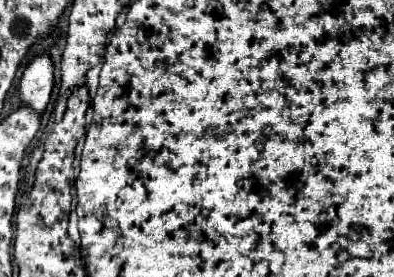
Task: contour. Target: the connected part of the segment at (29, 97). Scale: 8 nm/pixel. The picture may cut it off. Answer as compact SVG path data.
M38 52L26 66L20 80L22 104L30 104L36 112L44 112L54 88L54 62L50 52Z

